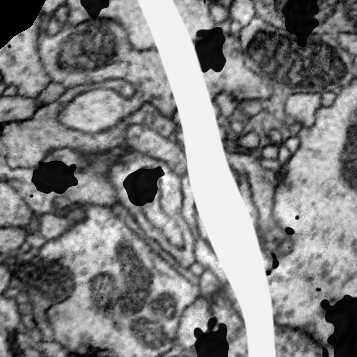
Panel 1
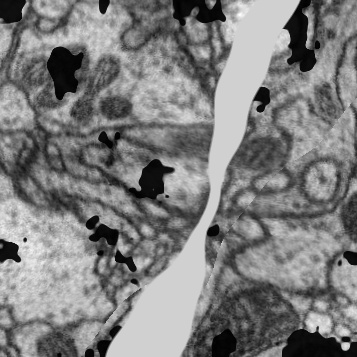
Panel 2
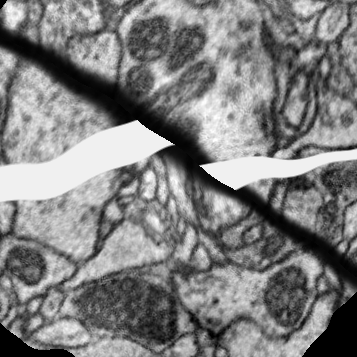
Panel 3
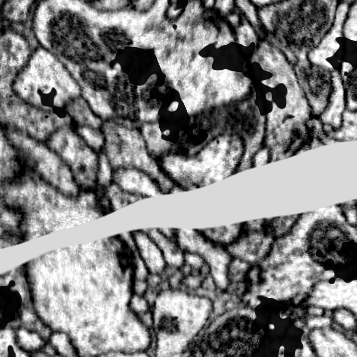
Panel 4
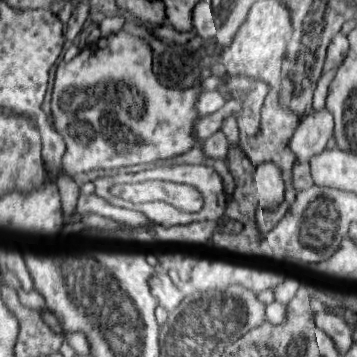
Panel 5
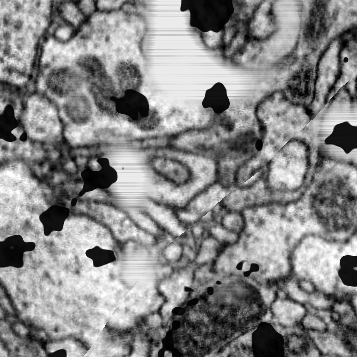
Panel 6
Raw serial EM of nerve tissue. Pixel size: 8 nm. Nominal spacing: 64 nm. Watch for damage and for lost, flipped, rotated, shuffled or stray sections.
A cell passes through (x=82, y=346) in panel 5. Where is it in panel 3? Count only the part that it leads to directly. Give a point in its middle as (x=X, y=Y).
(x=34, y=269)

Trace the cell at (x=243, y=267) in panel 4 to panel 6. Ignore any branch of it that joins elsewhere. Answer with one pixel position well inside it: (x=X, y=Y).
(x=235, y=222)

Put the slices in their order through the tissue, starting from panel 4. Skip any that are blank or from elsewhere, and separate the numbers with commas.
4, 3, 2, 6, 1, 5

